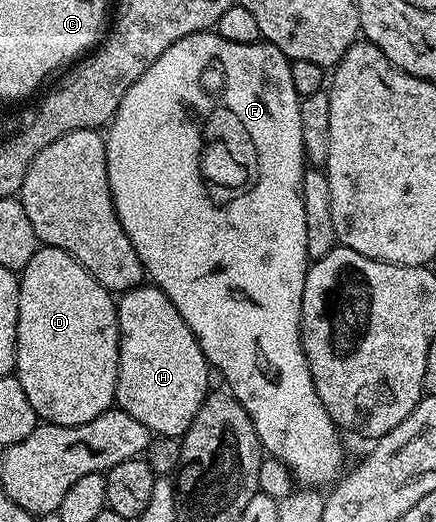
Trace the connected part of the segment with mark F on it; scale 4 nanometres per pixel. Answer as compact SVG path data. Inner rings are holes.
M214 29L180 37L180 41L176 41L176 45L168 45L168 49L164 49L164 53L160 53L160 57L156 57L156 61L152 61L144 73L140 73L136 85L124 93L104 138L110 196L120 225L124 225L124 233L128 233L128 241L132 241L132 249L136 249L149 282L161 289L172 305L176 305L180 317L184 317L188 329L192 329L207 363L217 374L218 371L222 374L229 394L240 401L240 405L244 405L248 417L252 417L252 425L262 443L263 452L269 458L285 463L299 484L310 489L322 489L333 484L343 474L343 436L316 393L316 385L312 381L310 366L302 348L302 298L308 266L308 225L304 225L302 178L308 170L308 164L300 133L300 96L296 85L292 85L290 65L291 60L286 58L283 51L265 41L236 45L236 41L221 39Z

